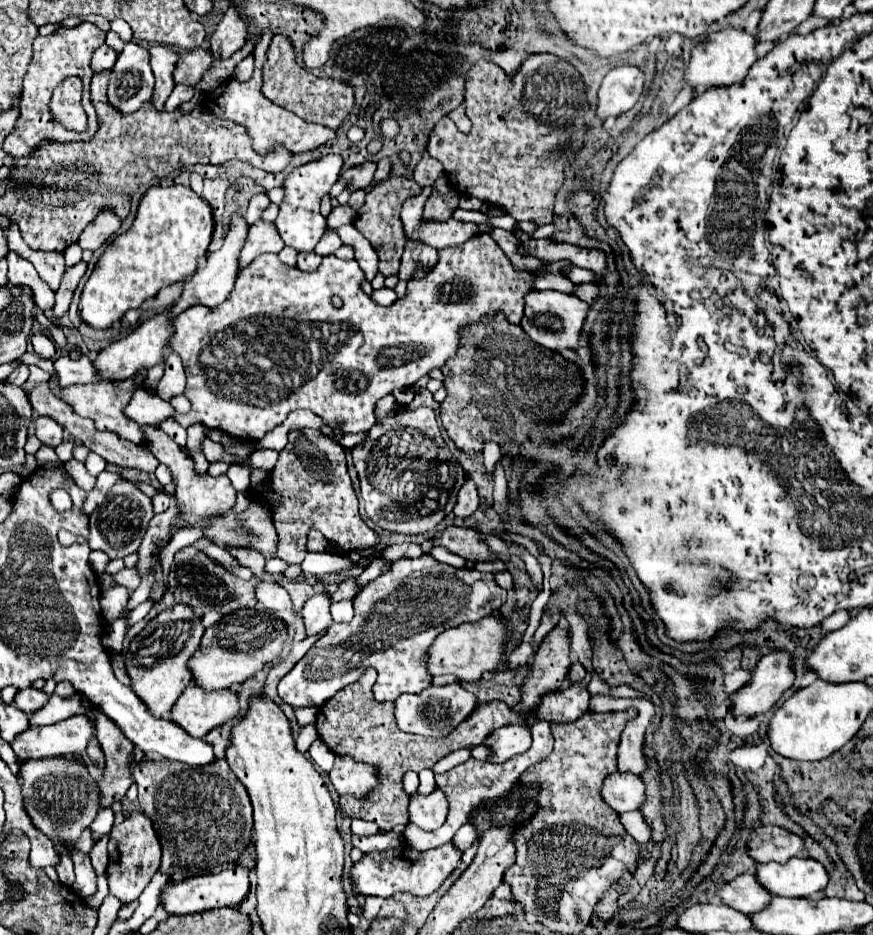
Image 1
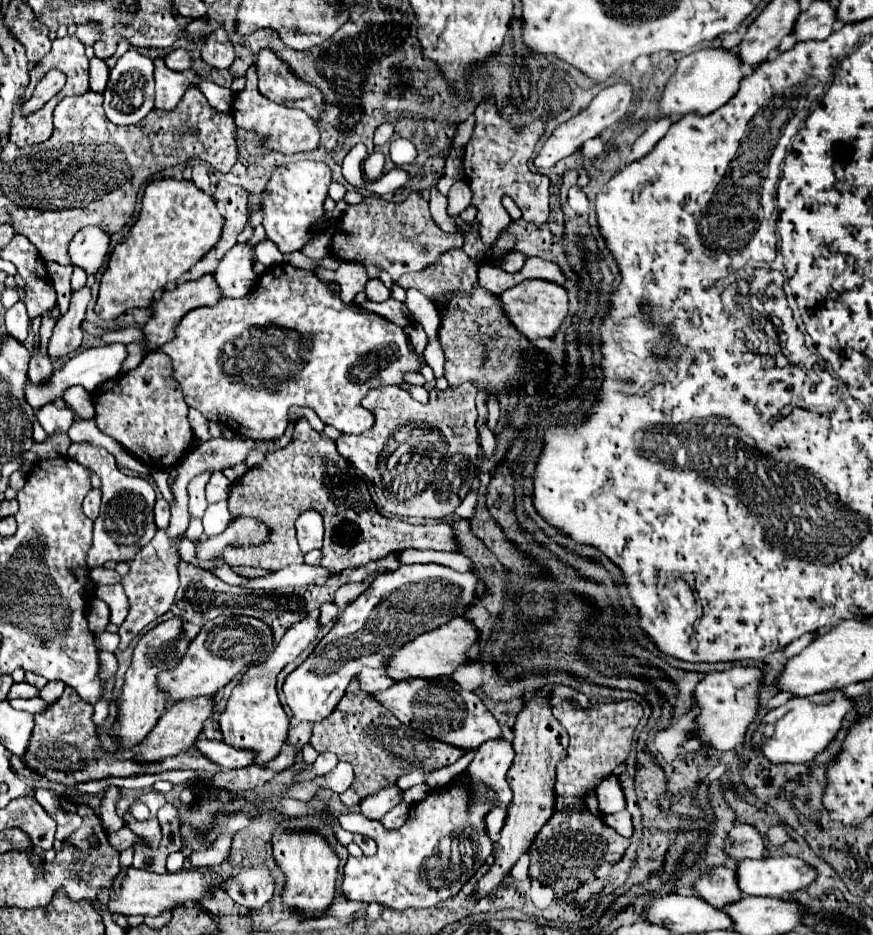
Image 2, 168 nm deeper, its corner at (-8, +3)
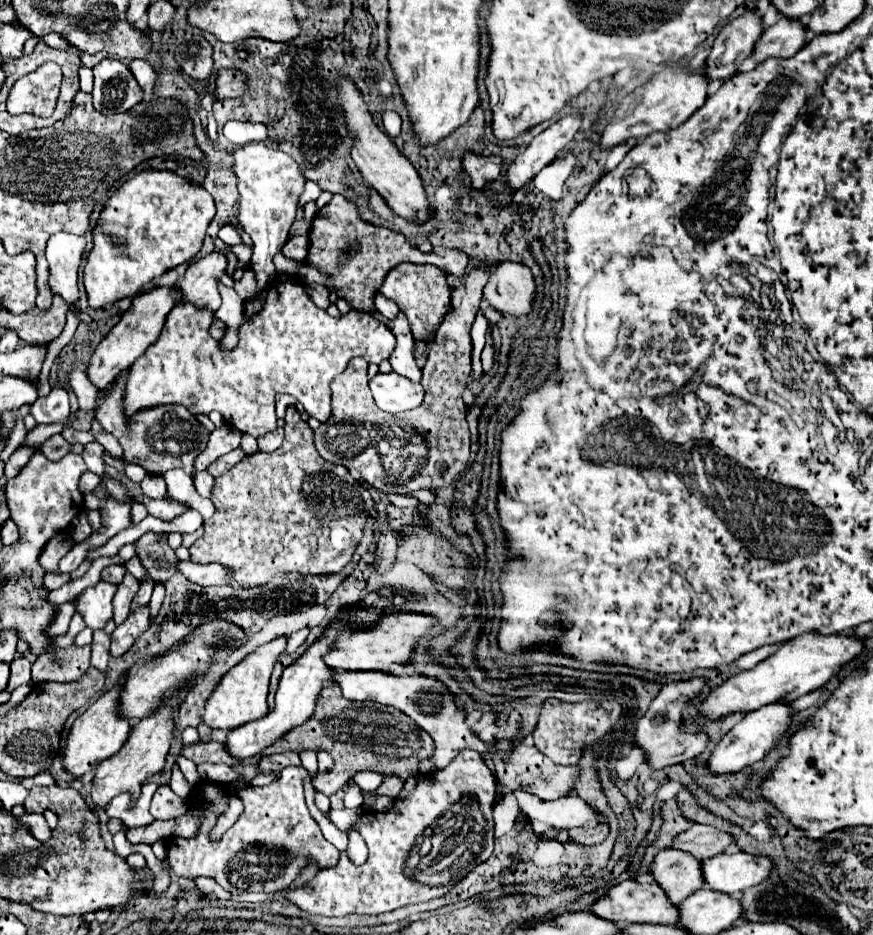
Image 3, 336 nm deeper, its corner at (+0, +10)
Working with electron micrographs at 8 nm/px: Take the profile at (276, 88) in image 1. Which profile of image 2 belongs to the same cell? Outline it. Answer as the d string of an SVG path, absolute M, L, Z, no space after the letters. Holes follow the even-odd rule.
M261 49L255 65L259 73L259 91L267 99L285 107L303 109L315 121L327 111L321 89L293 75L295 71L273 49Z

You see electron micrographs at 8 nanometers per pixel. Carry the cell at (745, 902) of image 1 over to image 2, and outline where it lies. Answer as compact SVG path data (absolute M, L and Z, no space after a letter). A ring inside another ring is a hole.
M715 867L701 875L701 879L695 883L695 891L713 907L725 907L743 897L737 883L737 873L727 867Z

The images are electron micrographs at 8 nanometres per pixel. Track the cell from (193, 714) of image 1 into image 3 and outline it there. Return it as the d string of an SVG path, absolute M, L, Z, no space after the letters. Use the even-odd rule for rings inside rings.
M161 708L155 714L143 718L133 728L127 742L121 746L121 750L97 766L97 772L93 778L93 788L91 788L91 800L93 800L95 808L105 808L115 796L119 796L123 792L131 794L129 806L133 806L141 794L143 782L163 770L165 756L167 756L169 744L171 744L171 736L173 736L173 708Z

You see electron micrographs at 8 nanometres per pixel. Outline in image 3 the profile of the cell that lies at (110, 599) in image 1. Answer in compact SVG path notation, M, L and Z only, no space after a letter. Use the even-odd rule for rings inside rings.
M99 582L93 588L81 592L75 602L75 612L79 612L91 630L105 628L105 624L113 618L113 596L117 592L115 584Z

